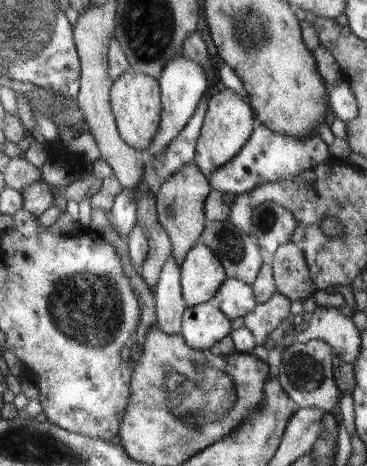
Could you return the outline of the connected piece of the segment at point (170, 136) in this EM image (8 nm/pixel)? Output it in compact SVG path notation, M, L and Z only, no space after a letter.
M186 55L172 59L172 62L164 67L163 75L160 75L158 80L160 99L163 101L163 115L160 118L160 127L156 133L156 139L152 139L152 145L146 151L151 157L156 157L158 153L162 153L168 147L168 143L174 141L182 133L192 115L196 113L196 107L199 106L200 100L208 93L204 69L200 63L194 63Z

